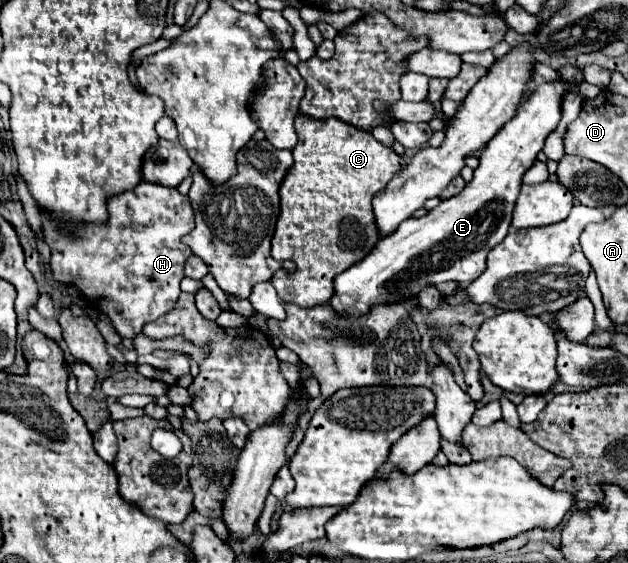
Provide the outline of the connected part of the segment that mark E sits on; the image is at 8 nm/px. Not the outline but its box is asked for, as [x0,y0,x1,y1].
[328,80,566,318]

